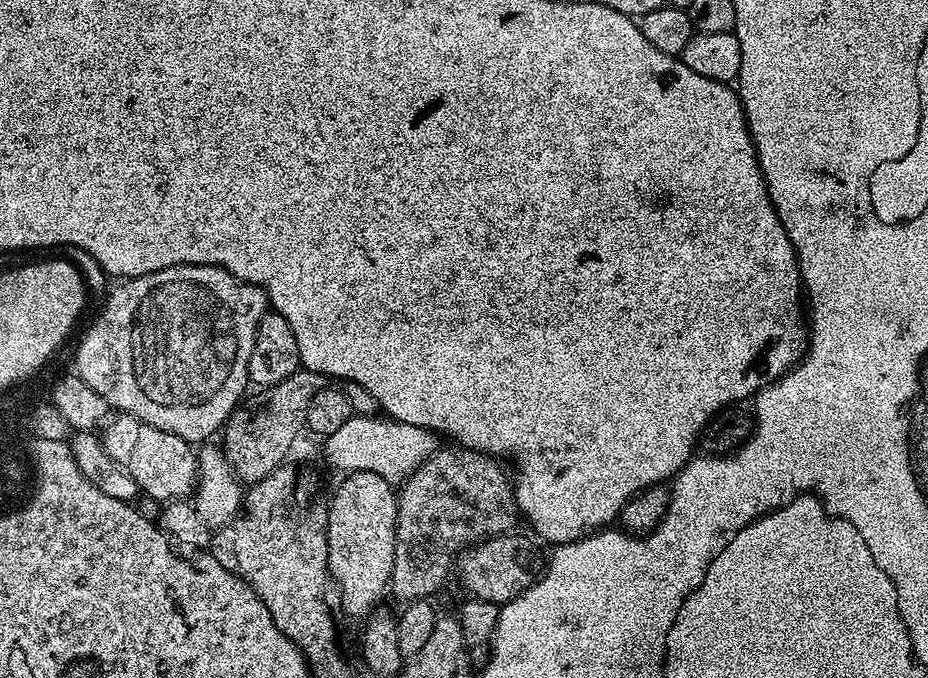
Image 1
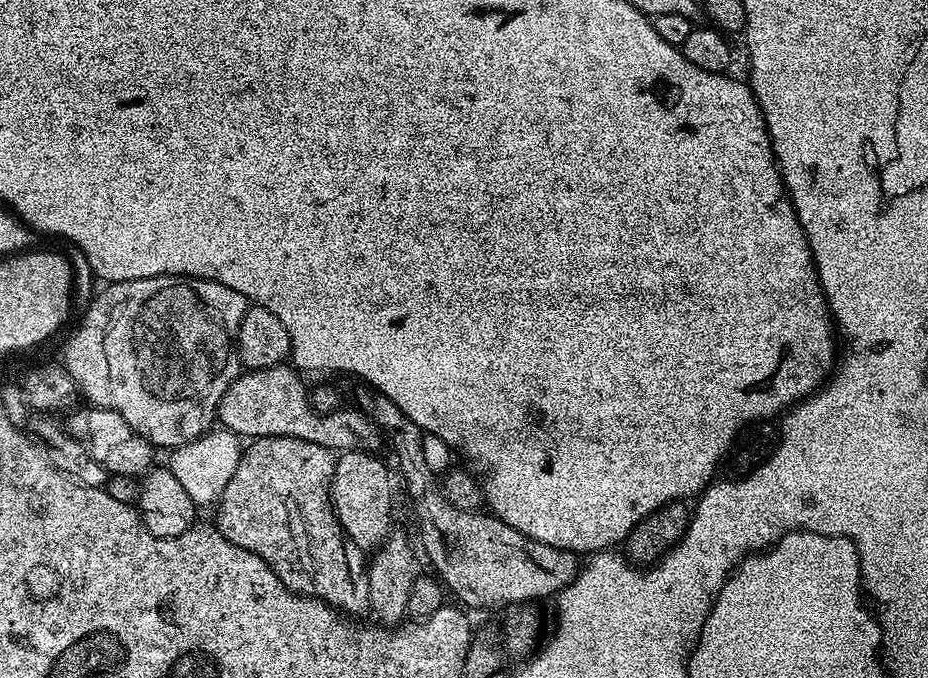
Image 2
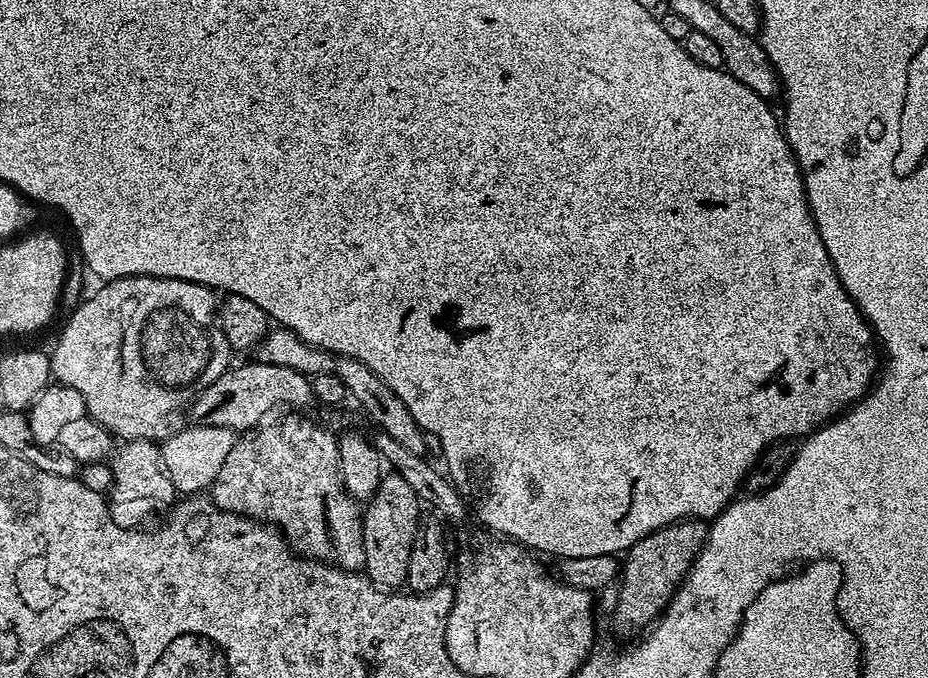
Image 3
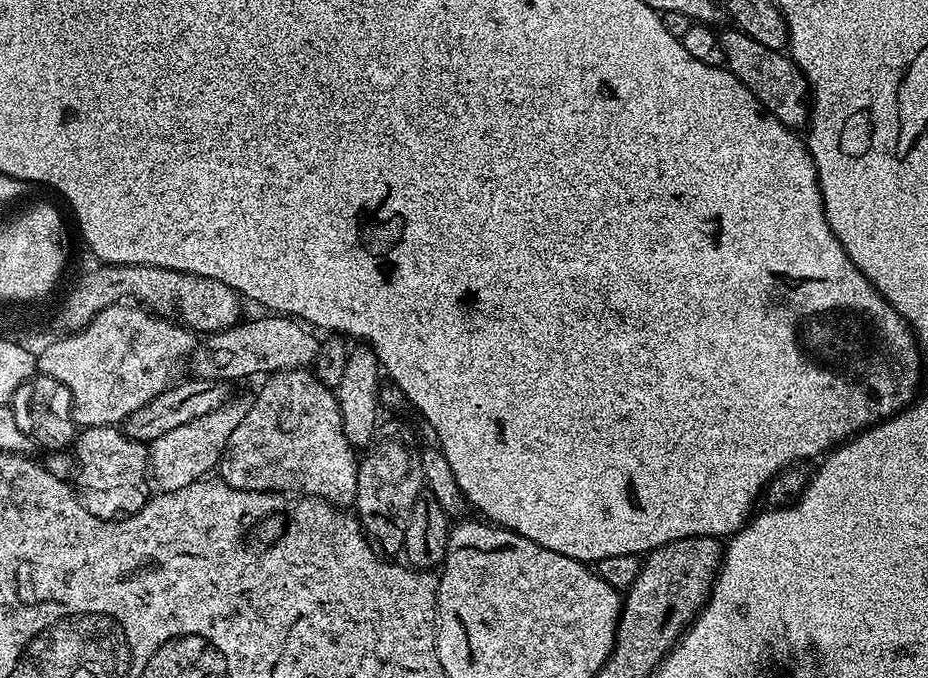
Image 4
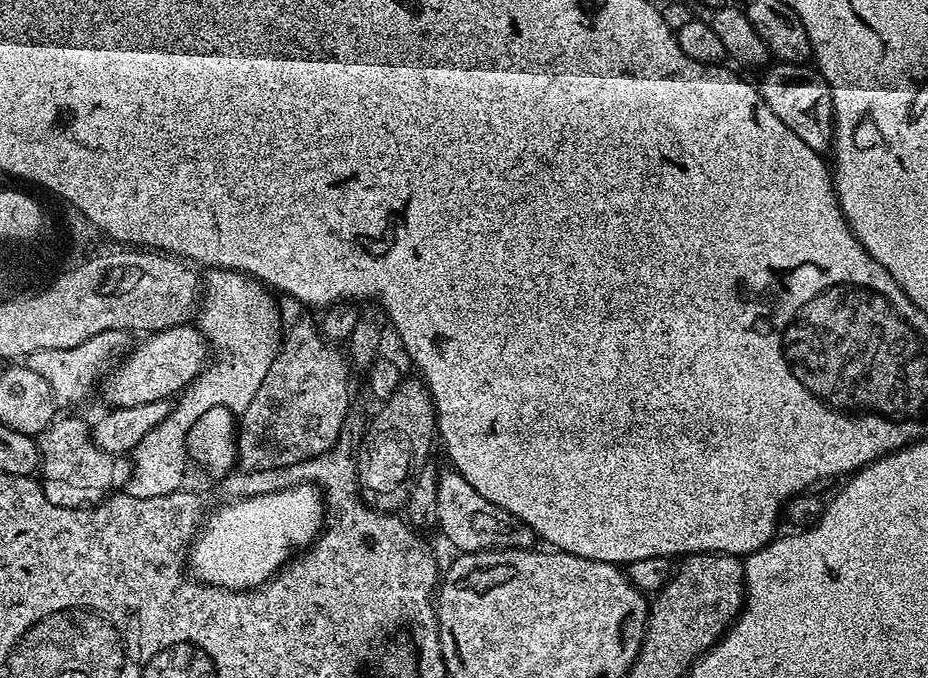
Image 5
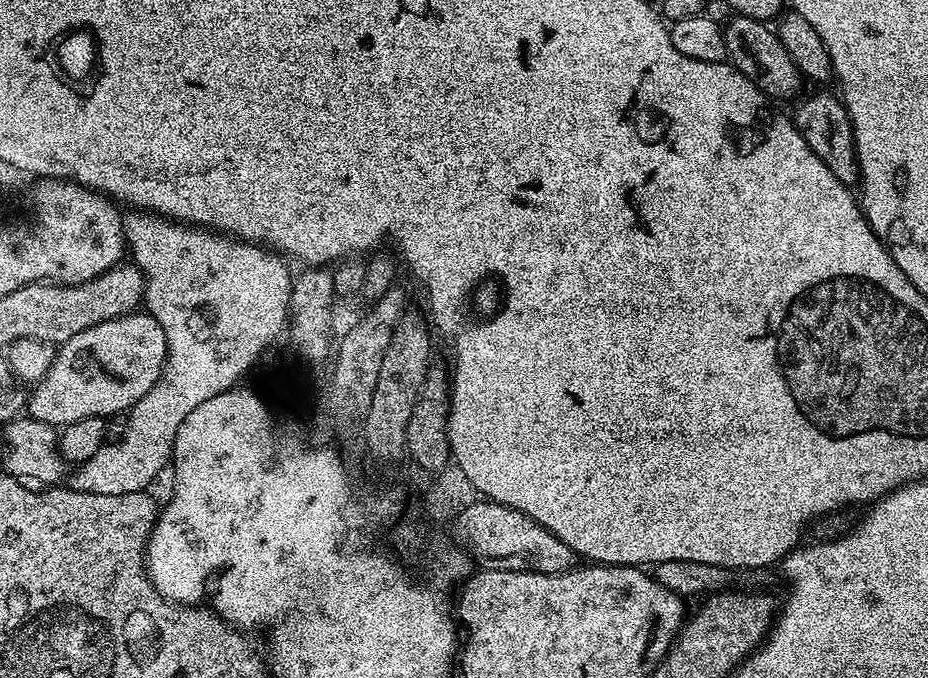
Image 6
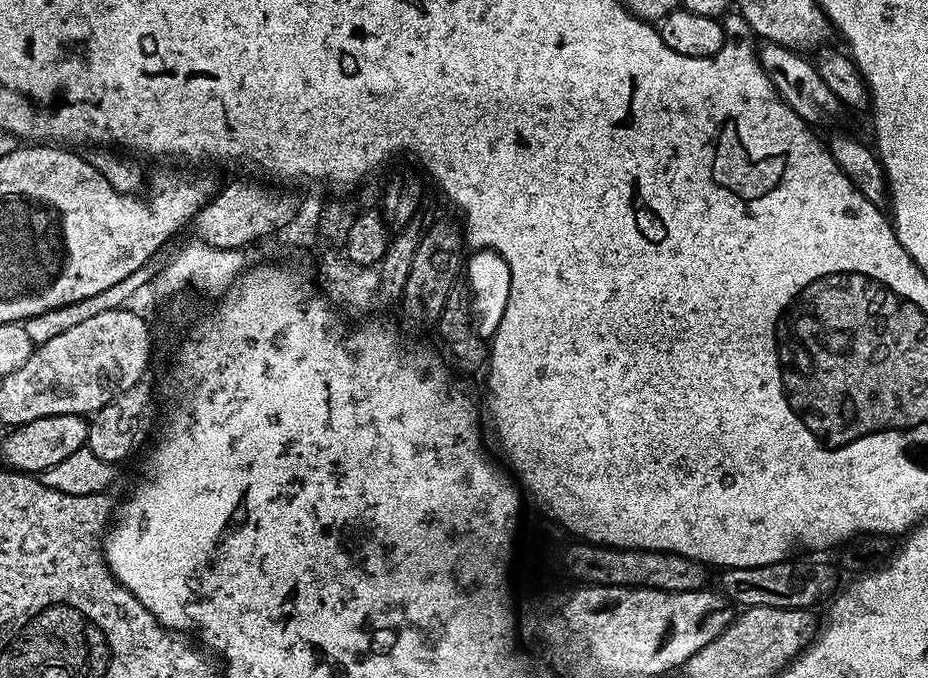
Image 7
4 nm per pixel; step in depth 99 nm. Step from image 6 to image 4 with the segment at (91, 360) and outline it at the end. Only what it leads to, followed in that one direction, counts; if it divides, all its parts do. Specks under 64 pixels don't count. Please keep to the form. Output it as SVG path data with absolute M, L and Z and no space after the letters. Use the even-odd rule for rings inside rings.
M263 314L257 320L245 319L232 328L227 328L221 332L213 332L205 335L192 350L192 355L188 357L187 367L192 367L191 375L197 380L244 380L247 376L260 376L274 372L285 372L295 368L308 368L315 365L316 354L320 348L321 341L317 333L311 327L305 326L293 319L291 316L283 314Z

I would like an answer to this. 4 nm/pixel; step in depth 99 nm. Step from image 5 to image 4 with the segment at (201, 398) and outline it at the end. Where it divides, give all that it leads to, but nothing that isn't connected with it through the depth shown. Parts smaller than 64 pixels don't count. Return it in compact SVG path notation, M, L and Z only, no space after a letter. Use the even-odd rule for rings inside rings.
M229 399L218 410L206 414L202 418L194 418L194 422L186 422L186 426L177 426L170 434L162 434L162 438L153 440L148 450L150 476L160 492L182 490L182 486L190 486L190 482L203 480L208 472L217 467L220 455L226 450L226 442L230 442L230 434L234 434L238 422L248 412L249 401Z

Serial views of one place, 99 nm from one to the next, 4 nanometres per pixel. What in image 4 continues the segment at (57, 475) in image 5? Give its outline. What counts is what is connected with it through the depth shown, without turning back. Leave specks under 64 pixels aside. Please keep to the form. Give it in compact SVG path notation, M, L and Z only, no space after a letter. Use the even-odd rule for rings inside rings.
M116 426L83 429L75 437L74 455L77 473L74 488L82 506L103 520L118 520L132 516L150 499L149 445L125 436Z

